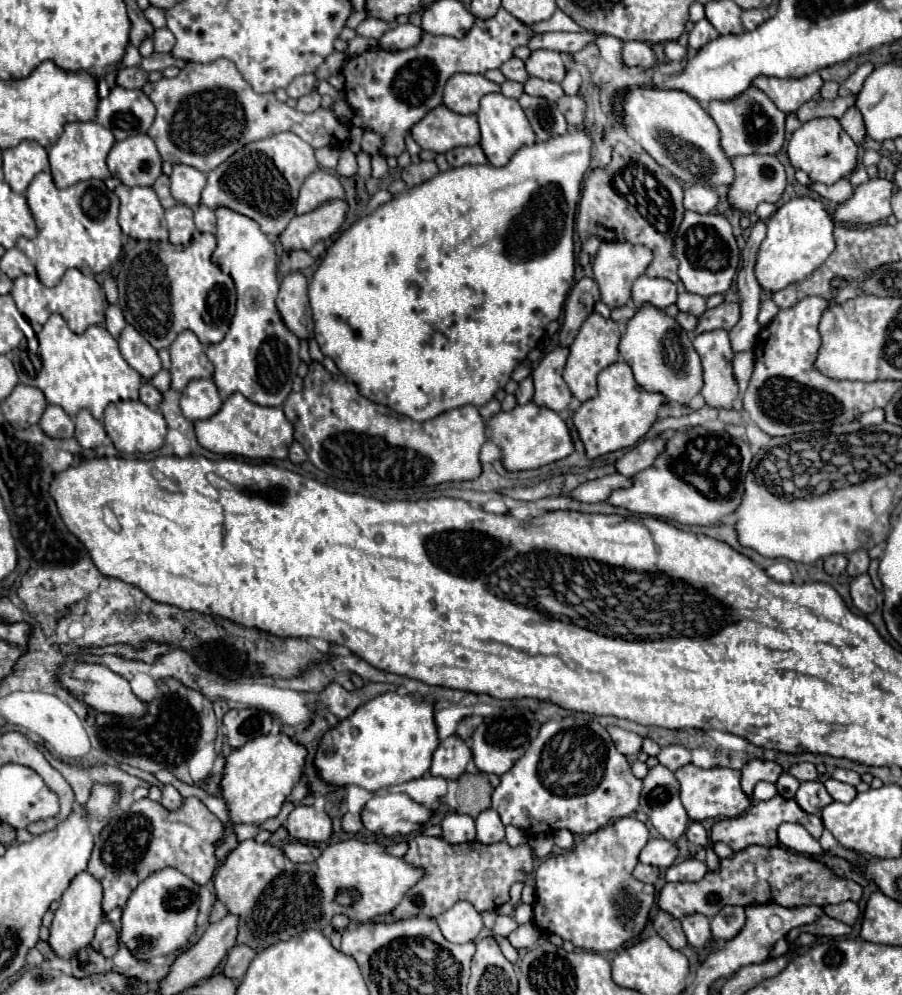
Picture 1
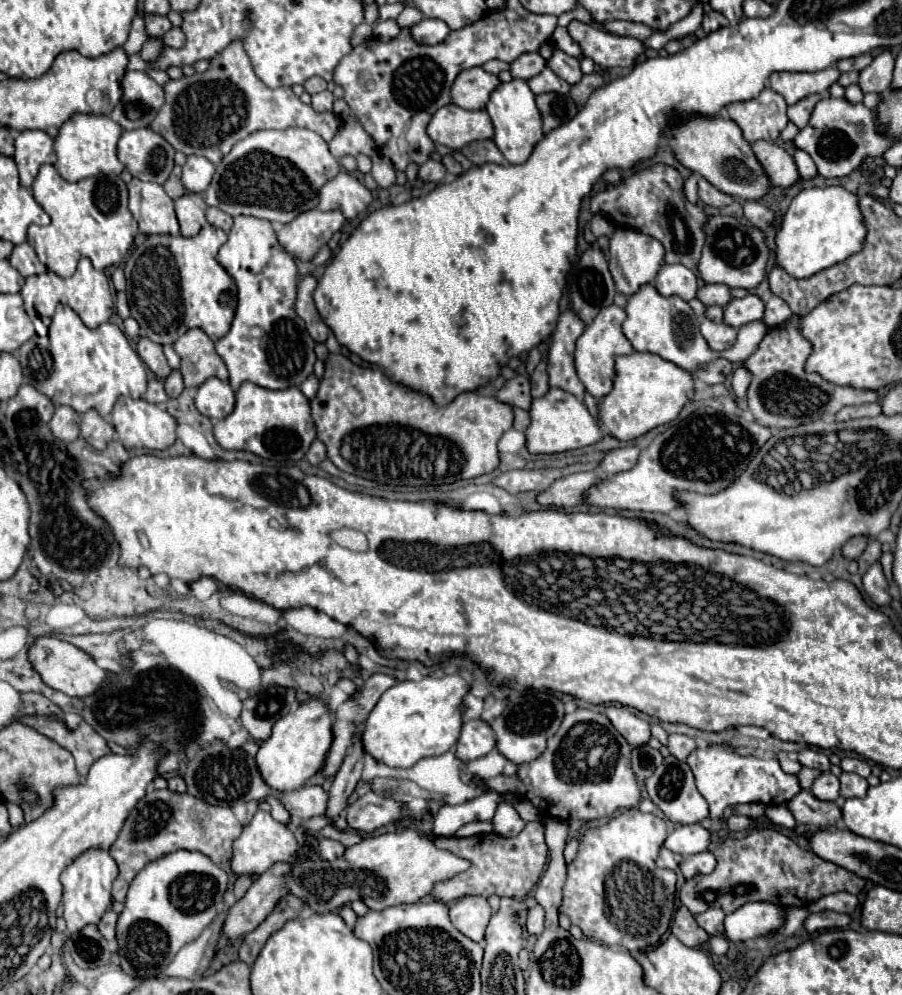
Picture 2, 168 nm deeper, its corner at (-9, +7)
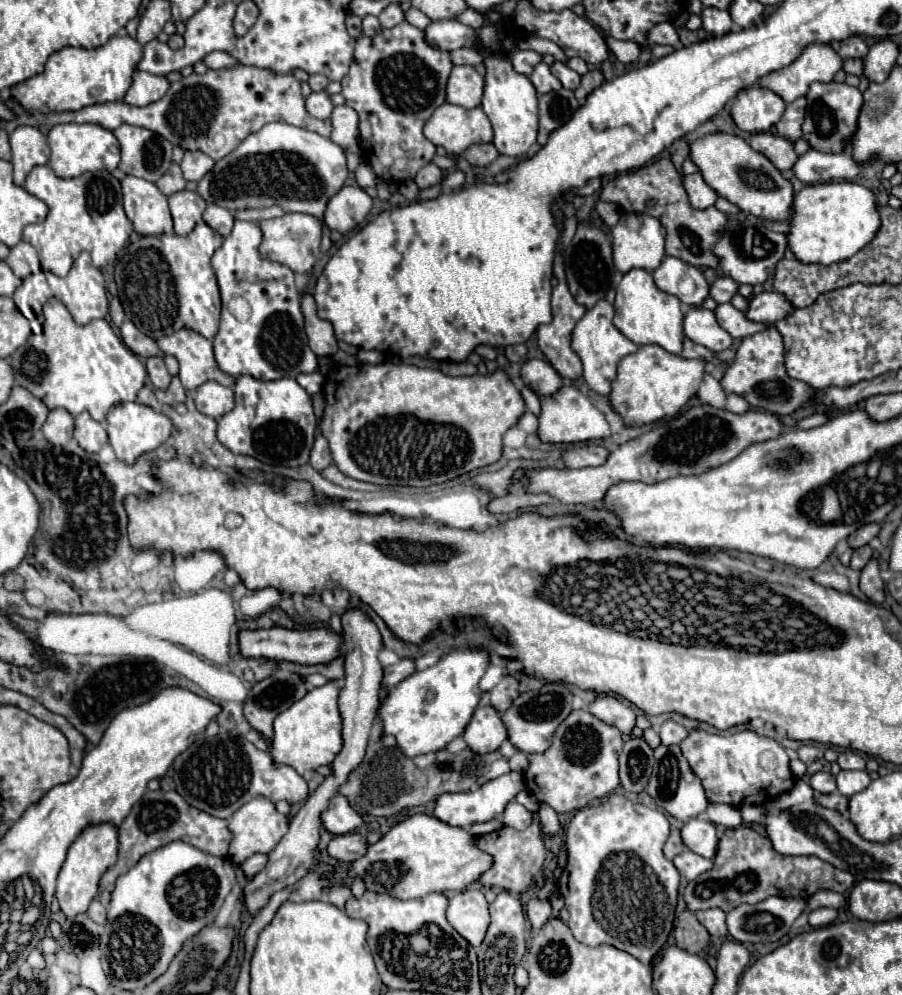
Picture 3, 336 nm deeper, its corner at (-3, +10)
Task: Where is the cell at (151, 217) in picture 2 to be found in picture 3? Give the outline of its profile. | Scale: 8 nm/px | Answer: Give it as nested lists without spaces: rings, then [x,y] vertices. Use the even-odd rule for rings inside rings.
[[[127,175],[121,181],[125,213],[139,235],[171,235],[173,221],[167,207],[167,197],[155,183]]]

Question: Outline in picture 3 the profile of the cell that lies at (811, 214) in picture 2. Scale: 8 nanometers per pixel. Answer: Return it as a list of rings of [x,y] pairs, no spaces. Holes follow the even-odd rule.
[[[835,181],[805,185],[799,193],[795,193],[787,223],[787,245],[801,263],[831,265],[849,259],[873,239],[879,229],[879,213],[875,197],[867,187],[849,181]]]

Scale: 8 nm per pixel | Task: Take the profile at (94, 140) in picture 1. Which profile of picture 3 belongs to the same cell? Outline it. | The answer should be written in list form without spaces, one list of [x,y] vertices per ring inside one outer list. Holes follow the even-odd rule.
[[[59,123],[49,131],[47,143],[51,149],[49,167],[63,179],[79,177],[85,171],[113,171],[119,165],[119,143],[115,135],[95,123]]]

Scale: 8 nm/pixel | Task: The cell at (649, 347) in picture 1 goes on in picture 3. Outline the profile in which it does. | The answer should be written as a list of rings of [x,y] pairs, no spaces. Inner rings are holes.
[[[631,269],[623,275],[617,297],[615,297],[615,319],[613,325],[629,337],[637,345],[653,343],[663,347],[665,351],[679,355],[683,351],[683,311],[681,301],[675,299],[675,295],[667,295],[659,291],[653,283],[653,277],[643,269]]]

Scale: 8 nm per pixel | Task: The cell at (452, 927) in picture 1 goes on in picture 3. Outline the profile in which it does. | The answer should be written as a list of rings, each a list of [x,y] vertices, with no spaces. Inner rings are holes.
[[[467,889],[451,897],[447,907],[447,921],[473,947],[481,945],[489,925],[489,909],[485,895],[479,889]]]

